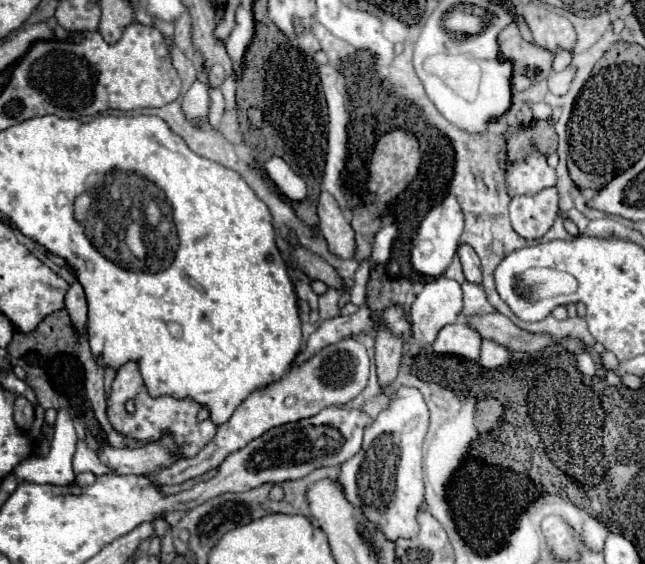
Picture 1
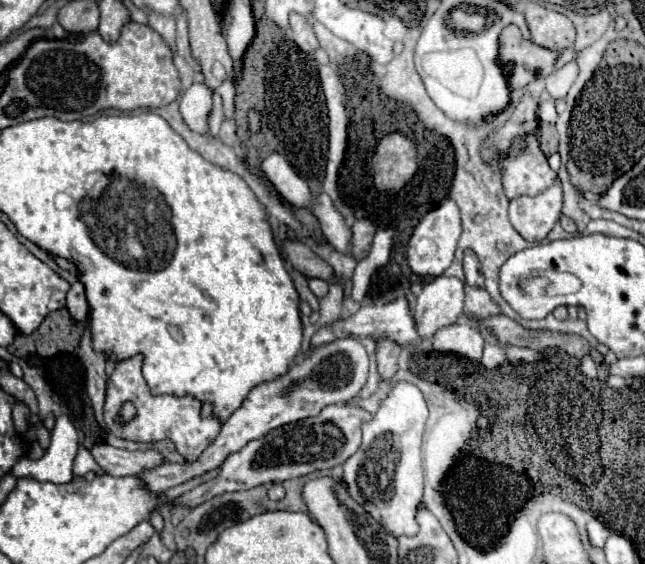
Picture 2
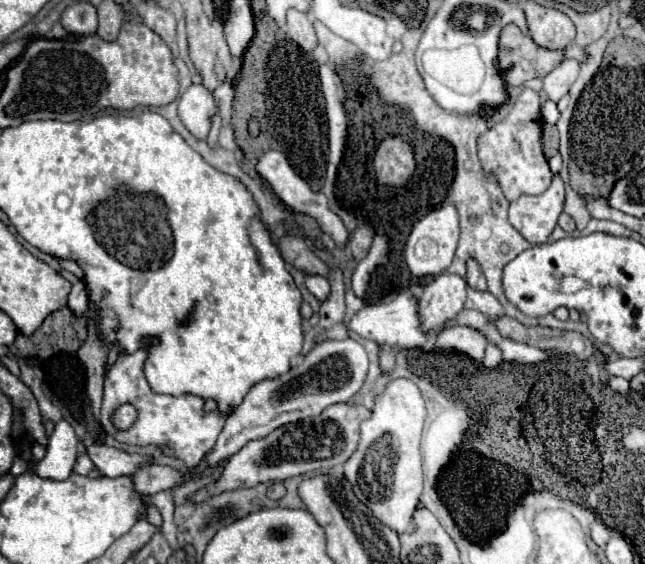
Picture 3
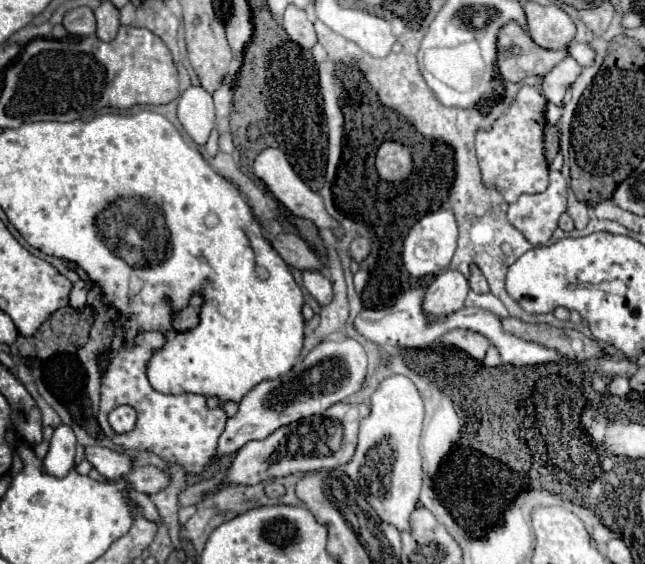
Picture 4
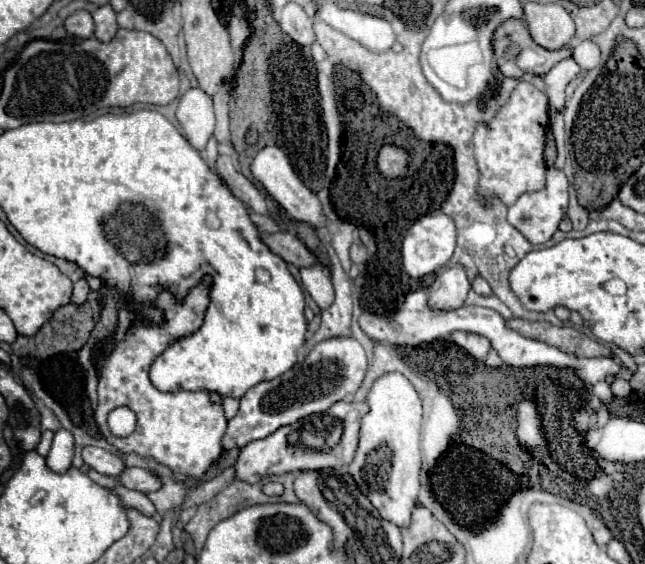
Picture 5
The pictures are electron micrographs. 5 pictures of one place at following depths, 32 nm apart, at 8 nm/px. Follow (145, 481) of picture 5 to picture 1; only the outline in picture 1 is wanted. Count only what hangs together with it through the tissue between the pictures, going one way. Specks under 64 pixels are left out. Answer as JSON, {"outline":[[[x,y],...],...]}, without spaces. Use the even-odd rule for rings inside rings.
{"outline":[[[344,338],[336,344],[330,344],[330,346],[322,348],[316,356],[312,356],[308,362],[290,368],[288,374],[280,382],[270,384],[264,390],[252,392],[236,408],[232,418],[218,428],[216,436],[196,456],[180,458],[170,468],[158,470],[158,472],[150,474],[148,478],[154,484],[180,484],[188,478],[208,472],[210,468],[218,468],[228,454],[244,448],[250,440],[262,436],[270,428],[298,422],[302,418],[310,418],[310,416],[318,414],[320,410],[324,410],[328,406],[346,404],[346,402],[354,400],[366,388],[368,372],[370,372],[370,358],[368,358],[368,352],[360,340]]]}

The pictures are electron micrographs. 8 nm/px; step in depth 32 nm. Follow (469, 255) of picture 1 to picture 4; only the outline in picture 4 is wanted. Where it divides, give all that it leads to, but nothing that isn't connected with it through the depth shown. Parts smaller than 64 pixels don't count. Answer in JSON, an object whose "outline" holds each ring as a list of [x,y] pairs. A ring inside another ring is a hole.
{"outline":[[[476,264],[470,266],[470,278],[468,278],[468,282],[470,282],[470,288],[472,288],[474,292],[488,292],[488,282],[484,280],[484,276],[482,276],[482,272],[476,268]]]}

